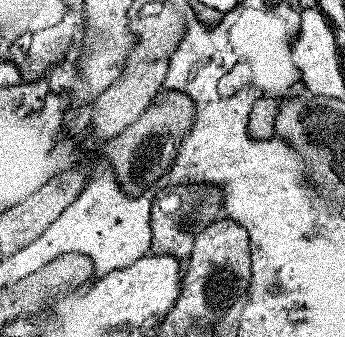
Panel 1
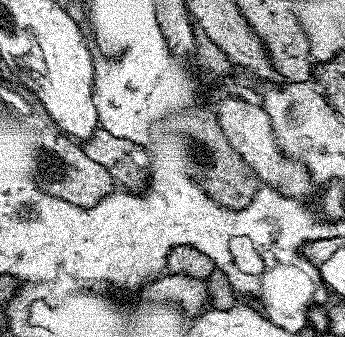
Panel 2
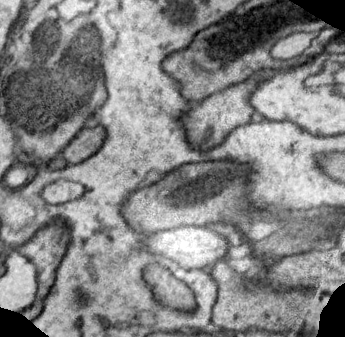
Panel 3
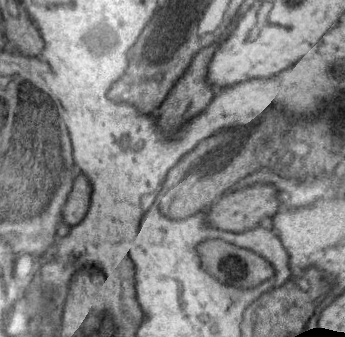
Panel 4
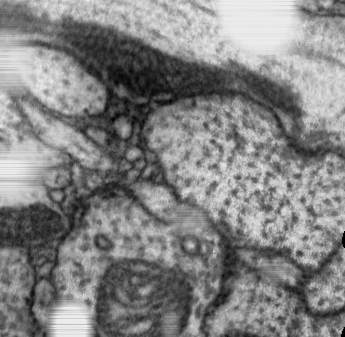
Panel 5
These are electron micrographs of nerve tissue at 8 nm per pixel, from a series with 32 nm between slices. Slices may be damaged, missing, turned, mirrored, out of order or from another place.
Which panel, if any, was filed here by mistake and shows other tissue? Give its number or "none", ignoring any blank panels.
5

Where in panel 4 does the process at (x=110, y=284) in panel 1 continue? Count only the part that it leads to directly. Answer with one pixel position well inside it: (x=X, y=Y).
(x=306, y=9)

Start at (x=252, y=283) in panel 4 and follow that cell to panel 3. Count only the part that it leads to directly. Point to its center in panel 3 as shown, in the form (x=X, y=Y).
(x=176, y=296)

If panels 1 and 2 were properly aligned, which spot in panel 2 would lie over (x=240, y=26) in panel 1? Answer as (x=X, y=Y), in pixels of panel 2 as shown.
(x=301, y=278)

